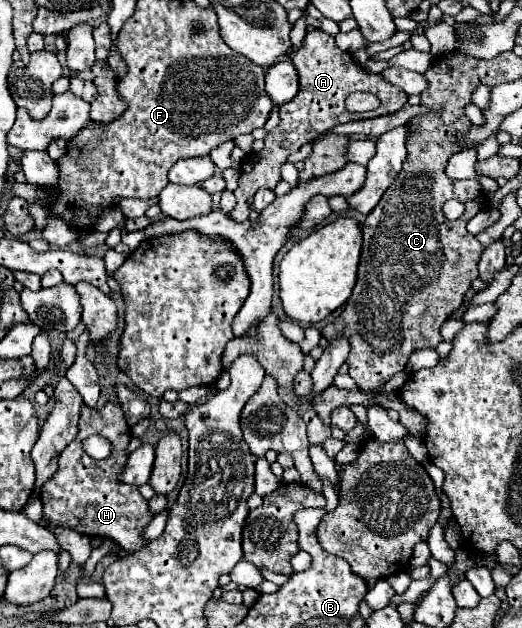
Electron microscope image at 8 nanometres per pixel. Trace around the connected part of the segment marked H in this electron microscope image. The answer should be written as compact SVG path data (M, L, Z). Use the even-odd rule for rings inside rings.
M106 402L102 408L90 408L84 404L80 408L78 436L60 452L58 470L52 476L50 484L46 484L46 488L42 488L40 492L40 500L44 506L44 522L48 526L64 526L86 536L110 538L126 552L138 552L150 542L144 538L144 530L154 518L148 500L140 494L136 486L124 484L120 480L120 474L124 472L128 460L128 430L130 426L126 426L120 402ZM92 434L100 434L110 440L112 452L108 458L94 460L84 452L82 442Z

